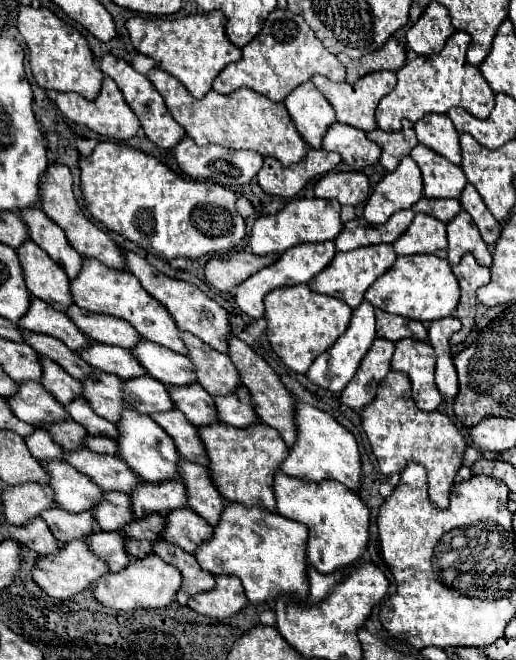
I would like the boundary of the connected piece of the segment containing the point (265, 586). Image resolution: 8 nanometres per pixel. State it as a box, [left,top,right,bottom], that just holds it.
[193,503,307,605]

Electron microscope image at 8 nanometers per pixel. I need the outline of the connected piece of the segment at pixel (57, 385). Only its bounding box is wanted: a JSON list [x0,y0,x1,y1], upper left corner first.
[39,357,81,405]

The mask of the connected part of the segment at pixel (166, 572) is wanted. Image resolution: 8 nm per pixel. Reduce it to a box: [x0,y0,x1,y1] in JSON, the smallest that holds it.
[93,555,181,611]

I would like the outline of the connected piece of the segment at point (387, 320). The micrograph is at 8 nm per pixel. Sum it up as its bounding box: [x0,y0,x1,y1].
[375,309,413,341]

